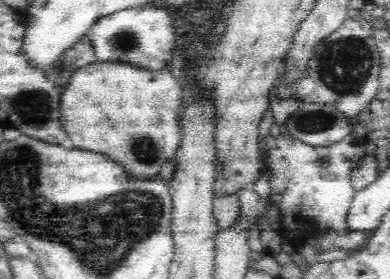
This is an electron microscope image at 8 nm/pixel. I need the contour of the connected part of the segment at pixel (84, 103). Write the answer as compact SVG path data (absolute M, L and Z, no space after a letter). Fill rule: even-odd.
M95 61L93 64L73 73L73 77L68 82L67 87L63 89L63 94L61 94L60 121L74 148L77 148L77 150L87 150L87 152L95 152L95 154L101 154L105 158L111 158L113 162L117 162L127 172L129 177L136 178L137 180L145 180L145 178L153 178L153 176L158 177L163 164L174 158L180 145L180 110L182 109L183 88L172 71L174 70L165 68L161 72L149 72L148 70L141 70L122 62L115 62L113 64L112 62Z

